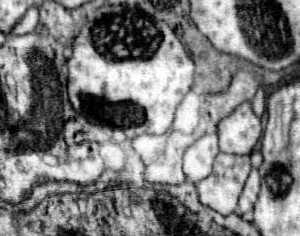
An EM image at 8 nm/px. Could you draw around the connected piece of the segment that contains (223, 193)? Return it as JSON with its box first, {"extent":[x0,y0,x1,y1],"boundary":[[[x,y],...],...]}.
{"extent":[196,154,250,216],"boundary":[[[220,154],[216,158],[214,172],[196,184],[200,202],[222,216],[234,214],[248,172],[250,172],[248,156]]]}

